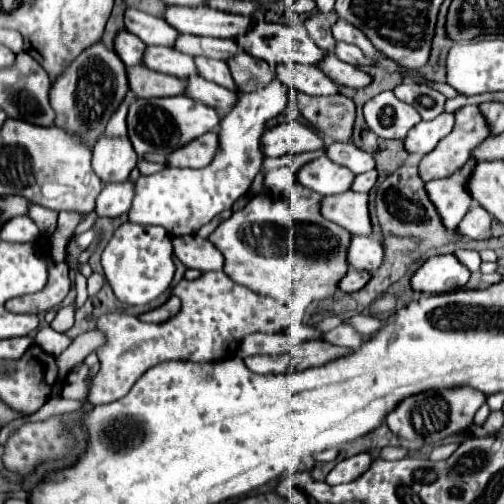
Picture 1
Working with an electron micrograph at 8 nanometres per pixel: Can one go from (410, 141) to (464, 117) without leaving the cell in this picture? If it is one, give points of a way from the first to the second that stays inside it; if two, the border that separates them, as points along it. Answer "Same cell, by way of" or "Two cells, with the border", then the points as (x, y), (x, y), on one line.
Two cells, with the border (421, 157), (434, 150), (435, 146), (451, 132), (454, 126), (453, 112)

